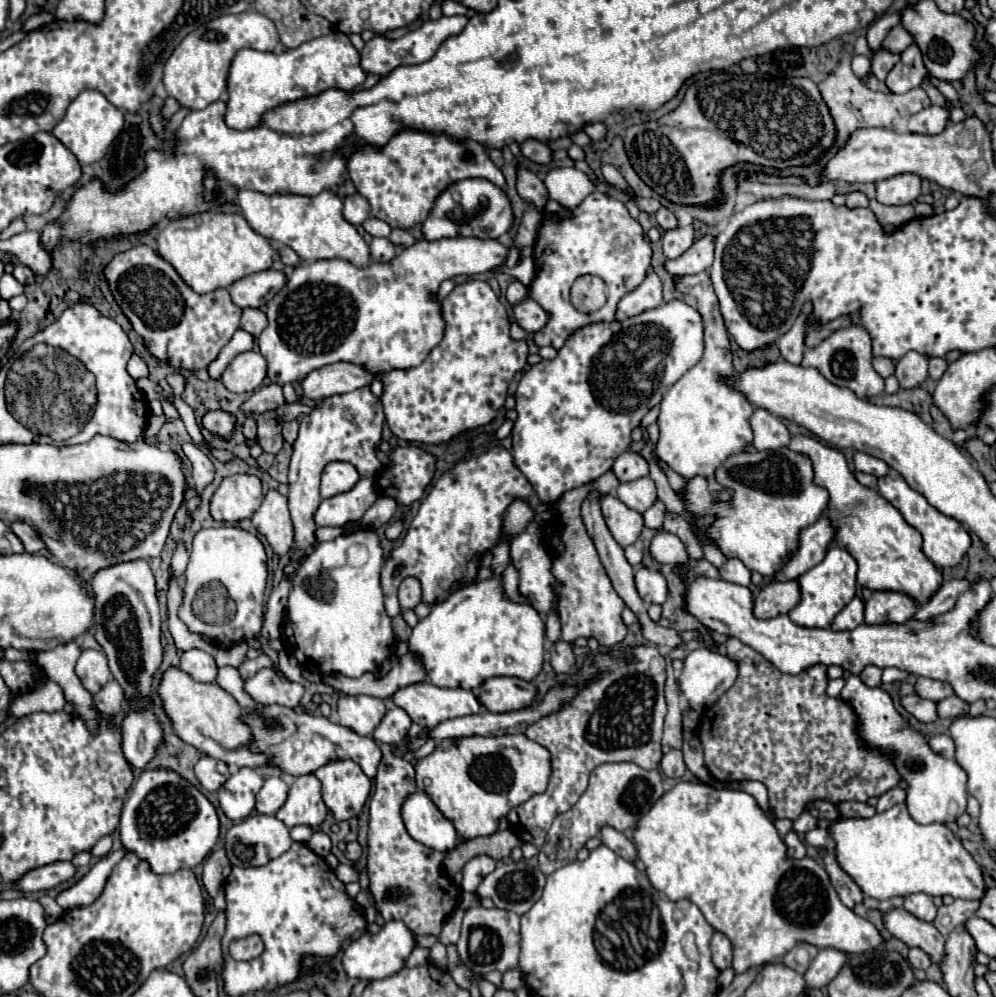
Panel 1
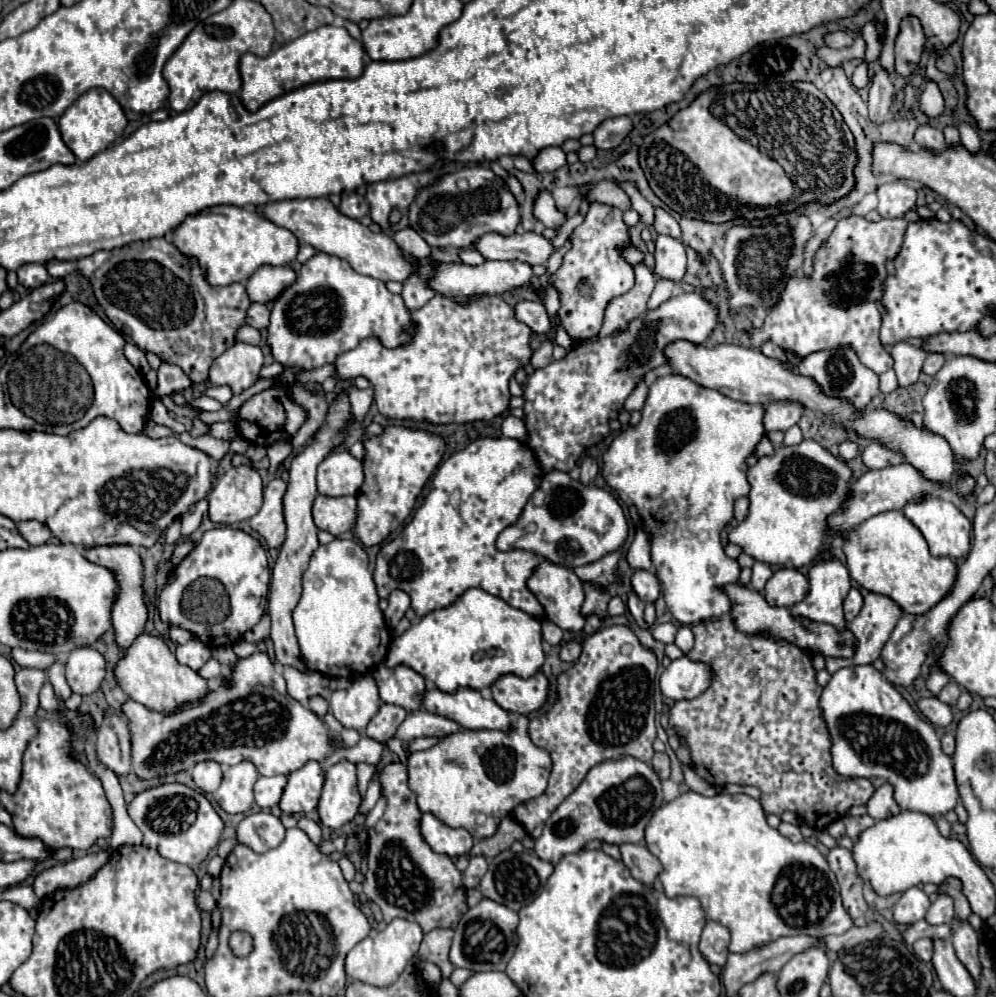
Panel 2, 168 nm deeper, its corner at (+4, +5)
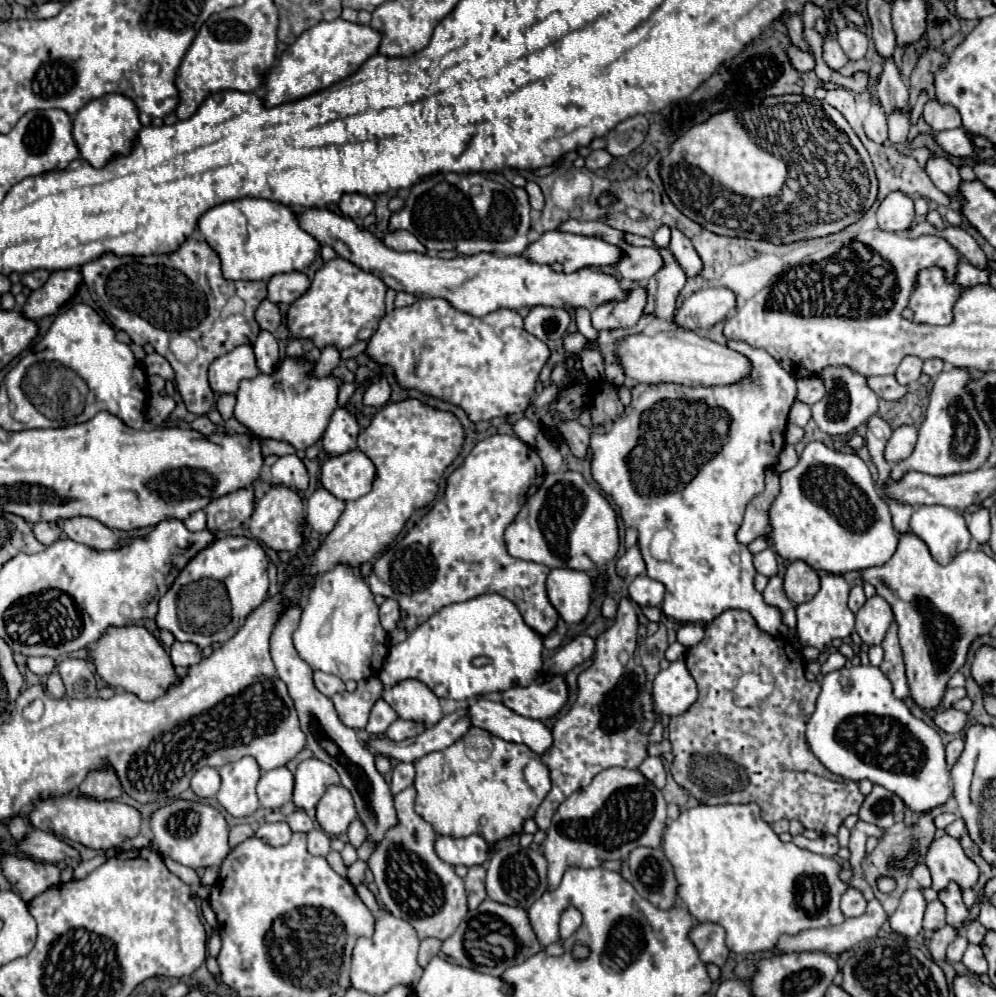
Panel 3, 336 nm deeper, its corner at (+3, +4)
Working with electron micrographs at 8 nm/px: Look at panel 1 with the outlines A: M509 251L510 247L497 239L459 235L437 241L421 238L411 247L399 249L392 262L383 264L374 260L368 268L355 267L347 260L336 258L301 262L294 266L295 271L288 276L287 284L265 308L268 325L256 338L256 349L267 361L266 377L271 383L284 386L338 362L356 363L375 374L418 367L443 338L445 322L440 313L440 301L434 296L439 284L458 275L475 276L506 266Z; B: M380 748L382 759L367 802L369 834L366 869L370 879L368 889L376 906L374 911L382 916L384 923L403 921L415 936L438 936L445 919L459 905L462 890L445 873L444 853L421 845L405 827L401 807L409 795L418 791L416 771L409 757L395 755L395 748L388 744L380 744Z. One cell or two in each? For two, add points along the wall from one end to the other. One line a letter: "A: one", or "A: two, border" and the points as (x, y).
A: one
B: one

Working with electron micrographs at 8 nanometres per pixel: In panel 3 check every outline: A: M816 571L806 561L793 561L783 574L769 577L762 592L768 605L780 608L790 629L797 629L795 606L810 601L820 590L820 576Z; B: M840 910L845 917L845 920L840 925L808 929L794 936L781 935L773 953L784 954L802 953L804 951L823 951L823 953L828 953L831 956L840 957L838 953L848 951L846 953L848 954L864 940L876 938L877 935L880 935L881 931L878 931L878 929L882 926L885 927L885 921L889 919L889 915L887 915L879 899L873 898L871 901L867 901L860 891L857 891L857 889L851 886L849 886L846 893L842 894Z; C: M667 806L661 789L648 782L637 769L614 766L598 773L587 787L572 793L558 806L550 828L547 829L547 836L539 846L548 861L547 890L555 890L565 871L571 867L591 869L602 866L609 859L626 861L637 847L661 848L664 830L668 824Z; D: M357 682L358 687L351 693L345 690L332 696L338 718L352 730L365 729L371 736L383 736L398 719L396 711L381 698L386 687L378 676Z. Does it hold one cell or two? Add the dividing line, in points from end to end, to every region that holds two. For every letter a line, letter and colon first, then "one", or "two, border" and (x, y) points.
A: two, border (782, 574), (783, 591), (795, 605)
B: two, border (867, 901), (860, 914), (845, 918)
C: one
D: two, border (381, 698), (371, 707), (367, 722), (364, 725), (365, 728)

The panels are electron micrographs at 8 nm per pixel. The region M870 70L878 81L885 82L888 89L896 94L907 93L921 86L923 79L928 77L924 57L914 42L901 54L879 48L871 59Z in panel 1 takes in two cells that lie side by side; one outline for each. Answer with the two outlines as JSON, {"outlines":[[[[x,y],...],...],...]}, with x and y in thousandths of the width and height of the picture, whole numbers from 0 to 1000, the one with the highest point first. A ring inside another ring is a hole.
{"outlines":[[[[917,42],[904,54],[903,61],[891,75],[889,83],[895,92],[907,94],[918,87],[925,86],[925,82],[930,77],[932,71],[928,64],[928,57],[924,47]]],[[[883,48],[881,52],[878,52],[878,56],[874,59],[873,70],[876,74],[883,79],[882,81],[889,82],[891,75],[903,59],[904,54],[893,53],[893,51]]]]}

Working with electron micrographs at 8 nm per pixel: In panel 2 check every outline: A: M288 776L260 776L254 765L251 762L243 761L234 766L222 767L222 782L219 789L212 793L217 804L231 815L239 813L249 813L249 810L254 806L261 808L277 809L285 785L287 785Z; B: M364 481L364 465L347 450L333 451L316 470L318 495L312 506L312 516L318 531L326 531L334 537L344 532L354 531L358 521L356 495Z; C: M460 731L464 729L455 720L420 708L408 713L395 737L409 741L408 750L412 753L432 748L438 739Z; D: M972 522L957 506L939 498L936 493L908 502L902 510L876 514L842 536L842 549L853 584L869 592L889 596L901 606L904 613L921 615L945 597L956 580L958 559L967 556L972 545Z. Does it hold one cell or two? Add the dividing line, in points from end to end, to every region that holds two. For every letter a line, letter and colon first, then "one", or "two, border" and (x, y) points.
A: two, border (260, 776), (253, 786), (253, 802), (255, 805)
B: two, border (318, 494), (332, 496), (349, 494), (355, 496)
C: two, border (437, 739), (435, 737), (422, 736), (415, 737), (409, 741)
D: two, border (902, 510), (902, 513), (923, 536), (927, 549), (933, 555), (952, 557), (957, 560)

